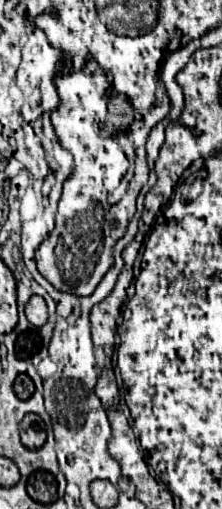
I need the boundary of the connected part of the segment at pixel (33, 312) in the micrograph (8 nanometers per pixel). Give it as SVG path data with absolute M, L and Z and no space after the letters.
M38 295L30 297L30 301L26 303L24 313L26 313L26 319L28 319L32 325L36 325L36 327L42 327L42 325L48 321L46 301L44 301L42 297L38 297Z

